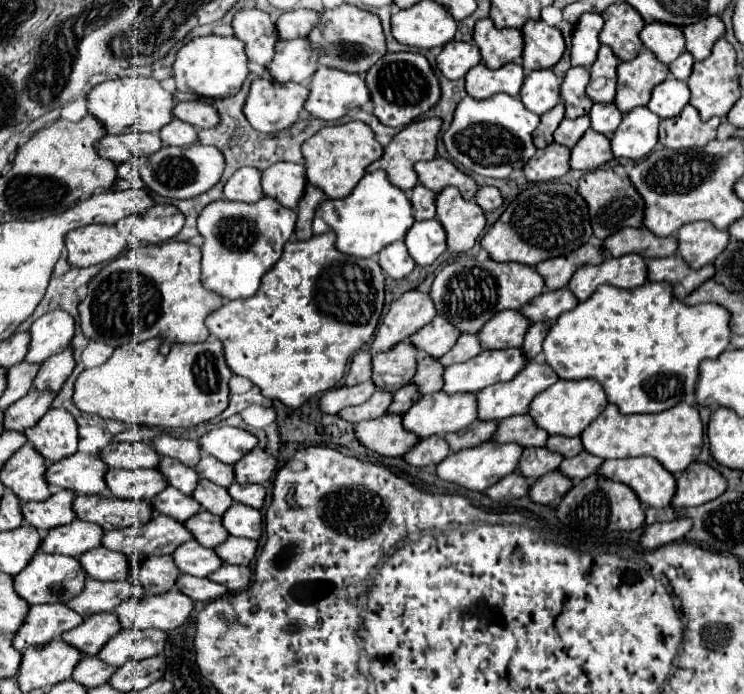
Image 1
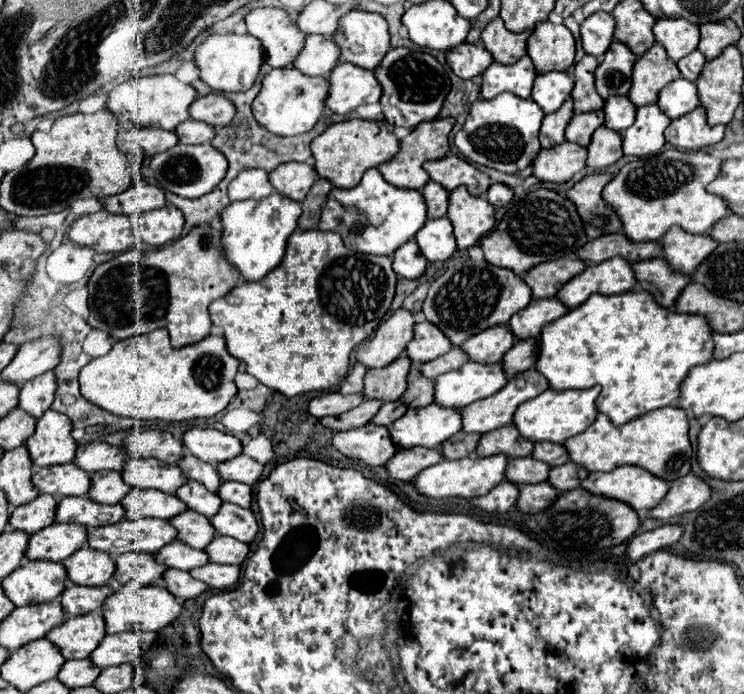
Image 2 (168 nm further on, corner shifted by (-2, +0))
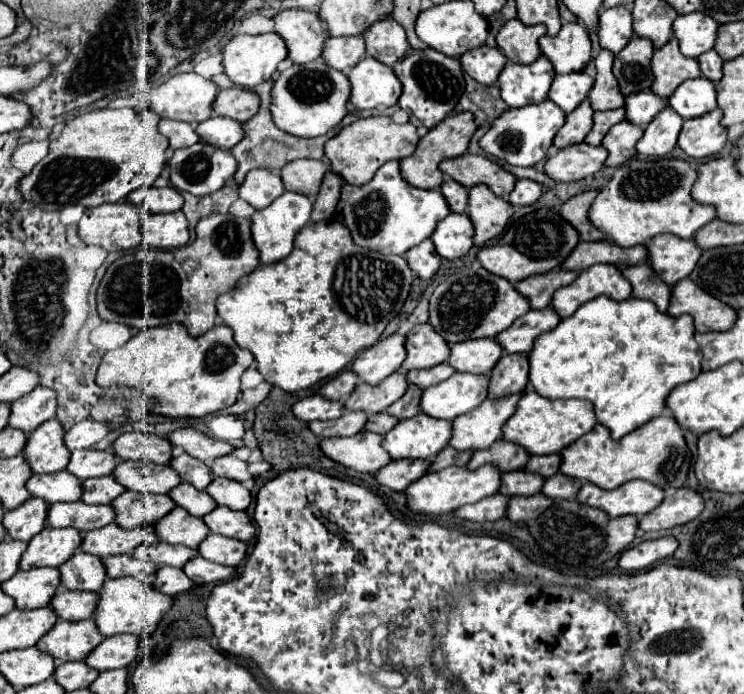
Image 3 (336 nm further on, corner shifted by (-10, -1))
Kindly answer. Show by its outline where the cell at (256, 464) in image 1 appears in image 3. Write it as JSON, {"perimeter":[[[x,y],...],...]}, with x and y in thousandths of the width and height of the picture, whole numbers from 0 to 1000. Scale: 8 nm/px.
{"perimeter":[[[315,656],[290,661],[282,676],[285,676],[285,682],[288,682],[290,687],[315,690],[315,693],[323,693],[323,696],[336,696],[336,693],[339,693],[339,682],[333,679],[333,667],[317,661]]]}

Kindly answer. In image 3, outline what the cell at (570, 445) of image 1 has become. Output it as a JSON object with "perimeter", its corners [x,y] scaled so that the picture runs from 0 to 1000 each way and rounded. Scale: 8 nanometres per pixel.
{"perimeter":[[[742,653],[742,656],[715,656],[710,670],[704,673],[707,679],[715,682],[726,682],[731,687],[739,687],[745,682],[753,679],[753,653]]]}

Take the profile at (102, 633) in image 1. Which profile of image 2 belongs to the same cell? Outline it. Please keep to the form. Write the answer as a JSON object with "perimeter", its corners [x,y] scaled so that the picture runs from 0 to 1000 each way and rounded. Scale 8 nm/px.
{"perimeter":[[[121,882],[113,888],[91,890],[78,905],[70,905],[62,919],[81,934],[89,951],[99,951],[118,948],[140,916],[140,890],[132,882]]]}

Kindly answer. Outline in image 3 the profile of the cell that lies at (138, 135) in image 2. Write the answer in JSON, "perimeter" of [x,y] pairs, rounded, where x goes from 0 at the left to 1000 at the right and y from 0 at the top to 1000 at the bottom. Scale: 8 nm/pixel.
{"perimeter":[[[218,171],[215,174],[215,192],[226,197],[228,215],[247,215],[261,206],[266,206],[266,195],[261,189],[261,180],[247,177],[247,174],[228,174]]]}

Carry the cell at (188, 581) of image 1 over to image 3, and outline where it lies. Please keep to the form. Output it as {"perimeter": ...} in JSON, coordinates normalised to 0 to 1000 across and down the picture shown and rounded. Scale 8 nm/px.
{"perimeter":[[[215,817],[210,823],[210,849],[215,849],[218,854],[226,857],[242,857],[250,854],[261,846],[261,837],[253,834],[247,829],[247,820],[237,820],[237,817]]]}

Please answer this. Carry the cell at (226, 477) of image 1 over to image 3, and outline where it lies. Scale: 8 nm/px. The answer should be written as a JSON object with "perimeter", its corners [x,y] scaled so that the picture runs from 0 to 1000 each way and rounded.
{"perimeter":[[[245,653],[245,656],[234,659],[234,661],[228,664],[228,670],[242,682],[245,693],[261,699],[263,705],[277,705],[280,696],[285,696],[285,682],[282,682],[282,676],[280,676],[272,664],[255,659],[253,653]]]}

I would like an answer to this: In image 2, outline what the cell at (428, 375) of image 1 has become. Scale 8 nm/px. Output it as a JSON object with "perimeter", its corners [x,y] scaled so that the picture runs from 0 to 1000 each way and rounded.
{"perimeter":[[[554,530],[548,539],[548,559],[538,571],[538,579],[543,579],[551,588],[581,582],[583,579],[583,550],[578,550],[559,530]]]}

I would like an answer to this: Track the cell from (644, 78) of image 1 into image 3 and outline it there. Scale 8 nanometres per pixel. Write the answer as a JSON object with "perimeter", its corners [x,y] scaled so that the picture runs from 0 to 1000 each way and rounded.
{"perimeter":[[[901,56],[890,71],[879,73],[876,82],[876,105],[879,105],[879,120],[876,120],[876,134],[887,140],[901,140],[914,120],[930,111],[941,111],[938,88],[919,82],[911,71],[911,59]]]}

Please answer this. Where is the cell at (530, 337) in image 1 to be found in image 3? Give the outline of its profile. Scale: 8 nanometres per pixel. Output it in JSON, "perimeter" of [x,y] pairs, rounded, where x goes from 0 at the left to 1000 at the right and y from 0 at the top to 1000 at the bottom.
{"perimeter":[[[680,509],[664,529],[659,543],[659,575],[685,566],[702,566],[710,552],[710,509]]]}

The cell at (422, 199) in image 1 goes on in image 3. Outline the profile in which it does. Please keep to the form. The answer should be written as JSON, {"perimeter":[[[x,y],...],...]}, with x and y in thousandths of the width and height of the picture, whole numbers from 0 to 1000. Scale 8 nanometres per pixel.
{"perimeter":[[[597,258],[597,264],[591,267],[591,278],[597,281],[608,307],[624,307],[626,304],[626,293],[629,293],[626,269],[621,269],[618,264],[613,264],[608,258]]]}

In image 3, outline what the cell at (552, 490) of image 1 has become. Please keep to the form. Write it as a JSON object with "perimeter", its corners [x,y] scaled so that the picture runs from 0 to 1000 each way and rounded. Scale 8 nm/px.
{"perimeter":[[[720,710],[712,716],[688,716],[683,725],[683,748],[688,751],[718,751],[731,739],[745,722],[731,710]]]}

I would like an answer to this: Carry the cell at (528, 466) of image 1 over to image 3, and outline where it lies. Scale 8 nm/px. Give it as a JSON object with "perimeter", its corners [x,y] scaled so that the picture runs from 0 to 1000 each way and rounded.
{"perimeter":[[[683,679],[675,682],[675,699],[672,699],[672,710],[677,713],[715,713],[715,710],[726,710],[731,699],[731,687],[720,684],[720,682],[710,682],[710,679]]]}

